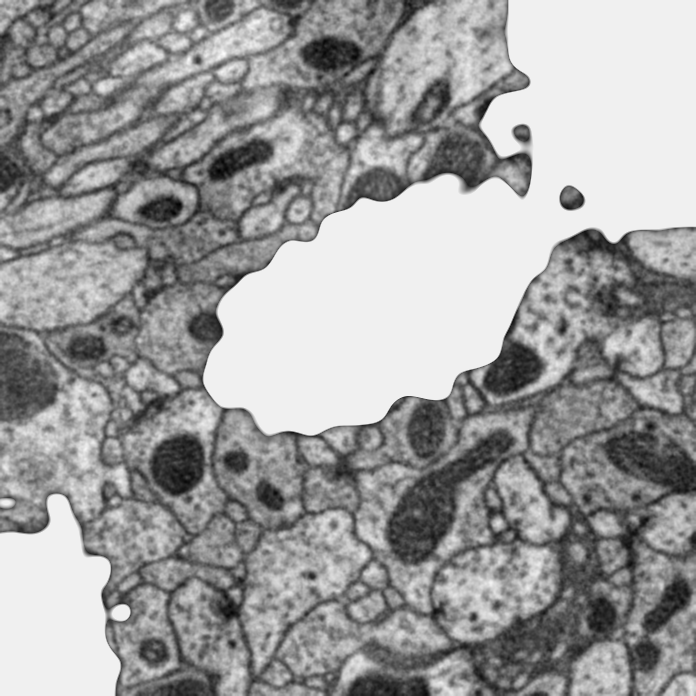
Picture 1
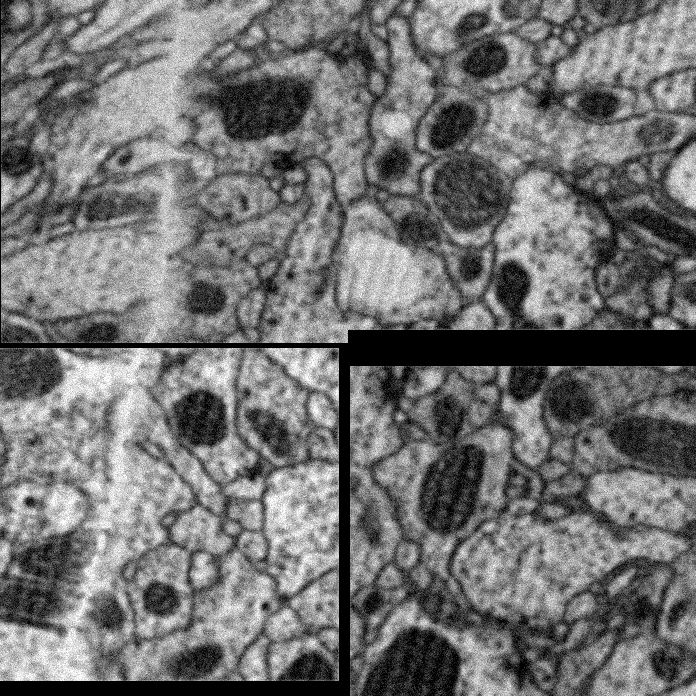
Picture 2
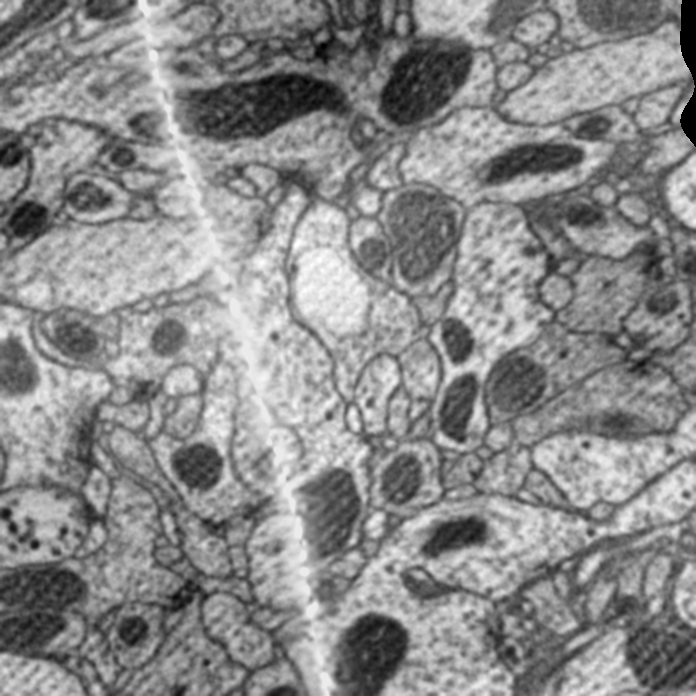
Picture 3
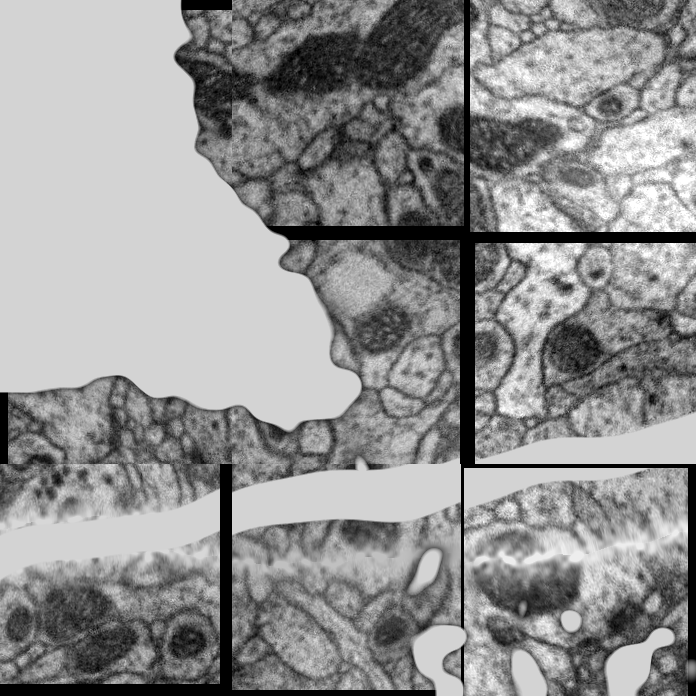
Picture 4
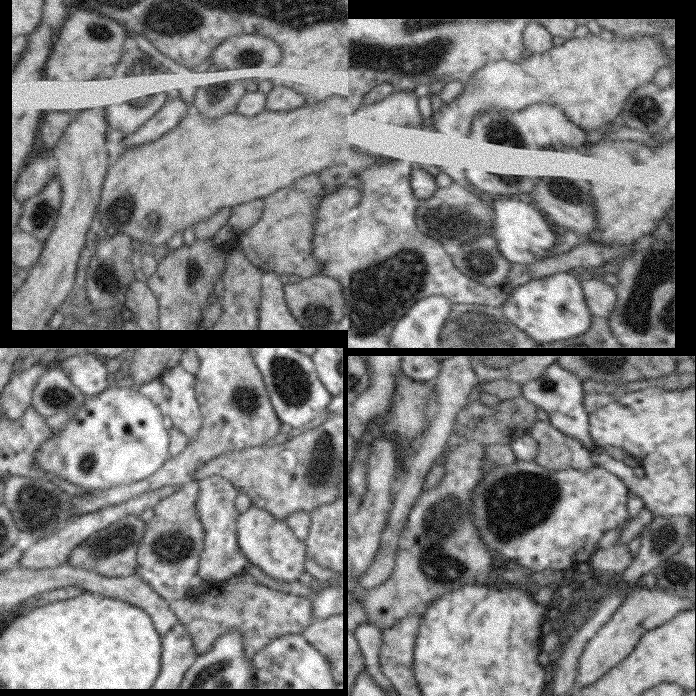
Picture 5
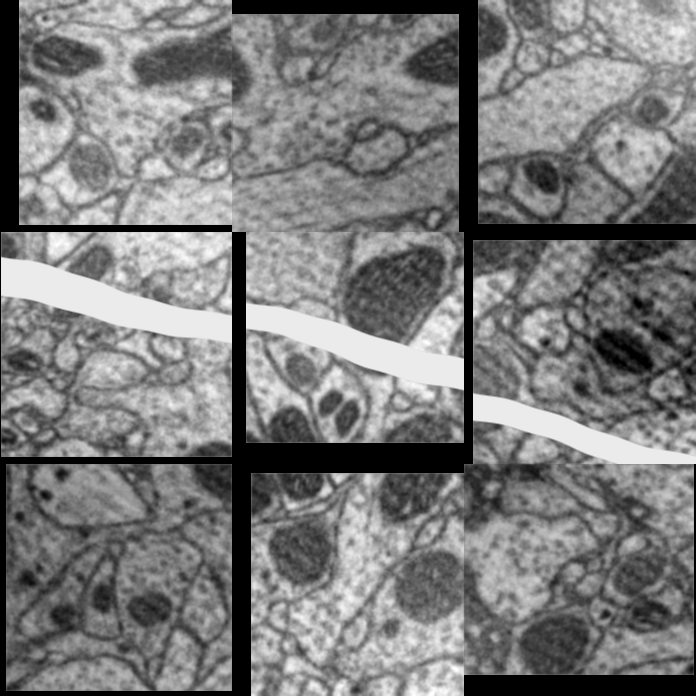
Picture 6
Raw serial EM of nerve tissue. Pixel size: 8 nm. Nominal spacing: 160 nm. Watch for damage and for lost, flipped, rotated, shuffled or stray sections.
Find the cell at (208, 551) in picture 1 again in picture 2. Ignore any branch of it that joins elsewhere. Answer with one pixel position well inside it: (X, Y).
(249, 514)

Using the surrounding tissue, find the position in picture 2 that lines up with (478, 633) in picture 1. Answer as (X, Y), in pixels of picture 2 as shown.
(501, 622)

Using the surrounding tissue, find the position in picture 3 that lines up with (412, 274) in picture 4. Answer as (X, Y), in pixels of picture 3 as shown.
(378, 279)

